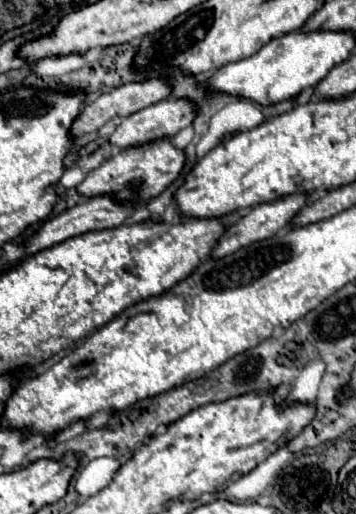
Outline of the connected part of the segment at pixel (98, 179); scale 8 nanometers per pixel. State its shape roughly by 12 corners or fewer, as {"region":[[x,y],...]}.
{"region":[[170,138],[116,150],[78,186],[84,196],[164,192],[188,156]]}

